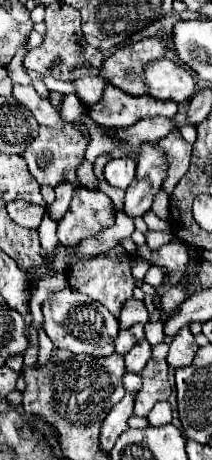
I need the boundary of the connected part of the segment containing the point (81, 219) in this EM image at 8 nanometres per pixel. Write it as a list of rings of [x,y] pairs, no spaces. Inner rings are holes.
[[[76,189],[70,209],[66,211],[64,219],[58,223],[58,239],[64,247],[78,247],[82,239],[96,237],[106,227],[112,227],[112,225],[114,225],[114,211],[112,211],[110,197],[100,189]]]

